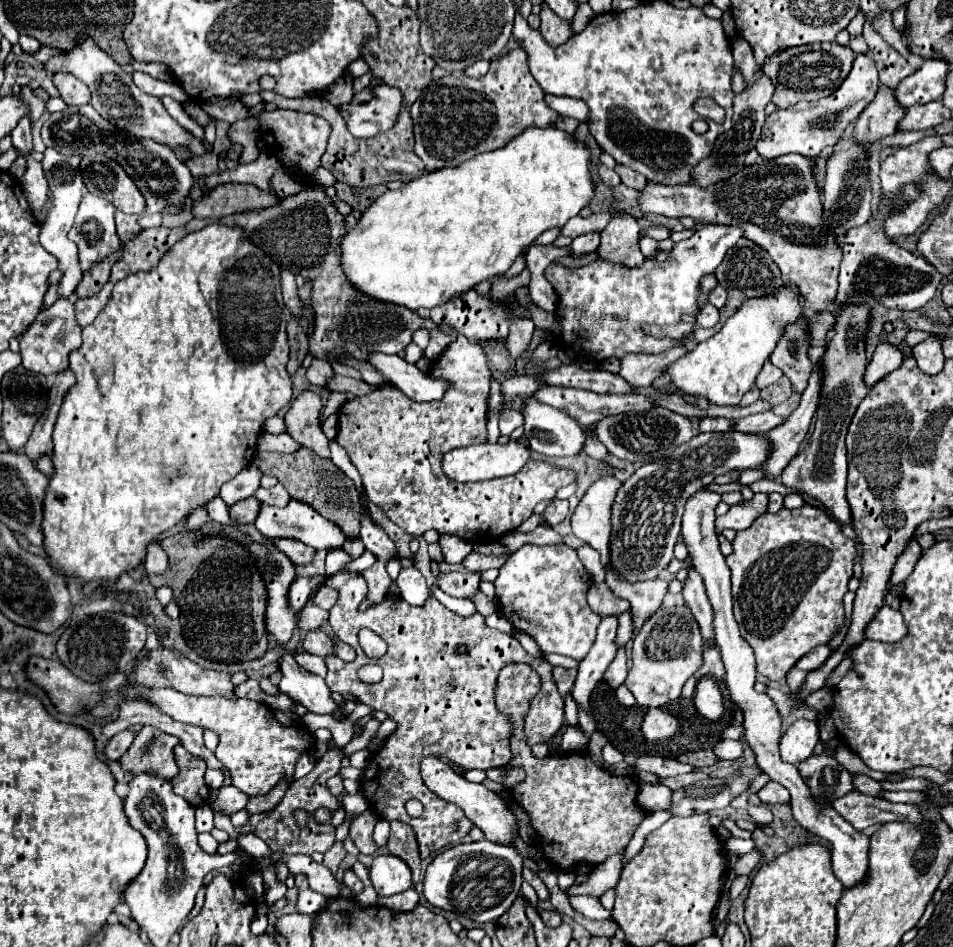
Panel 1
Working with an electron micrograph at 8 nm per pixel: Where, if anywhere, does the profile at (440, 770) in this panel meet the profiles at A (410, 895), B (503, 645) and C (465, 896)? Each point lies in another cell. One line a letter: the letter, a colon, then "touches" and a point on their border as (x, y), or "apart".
A: apart
B: touches (436, 793)
C: touches (497, 842)

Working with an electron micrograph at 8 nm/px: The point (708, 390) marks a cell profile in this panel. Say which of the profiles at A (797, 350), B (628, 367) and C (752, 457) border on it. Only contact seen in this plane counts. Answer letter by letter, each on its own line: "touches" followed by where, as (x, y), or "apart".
A: touches (783, 333)
B: touches (675, 361)
C: apart

